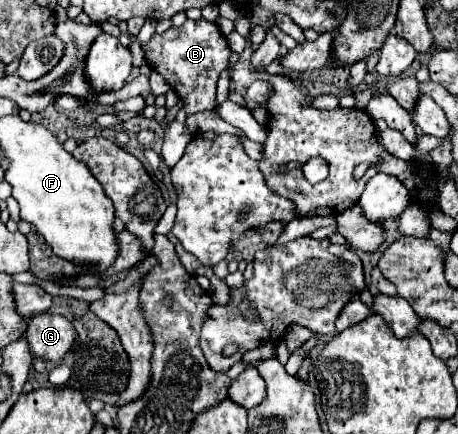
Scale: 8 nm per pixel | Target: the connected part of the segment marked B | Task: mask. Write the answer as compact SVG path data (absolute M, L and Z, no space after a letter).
M204 18L186 20L182 26L172 26L164 34L154 34L146 44L142 44L142 50L146 62L166 78L180 98L184 98L184 110L188 116L216 108L216 82L220 72L228 68L232 52L214 22Z

